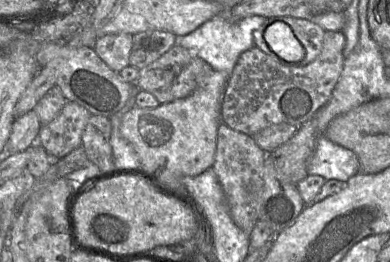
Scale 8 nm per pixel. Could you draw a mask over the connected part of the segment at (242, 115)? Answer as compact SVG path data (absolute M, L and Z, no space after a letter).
M342 30L325 31L319 55L305 66L283 65L256 46L244 51L238 58L223 95L221 122L238 132L249 136L274 124L288 123L300 127L329 100L344 67L343 50L346 38Z

